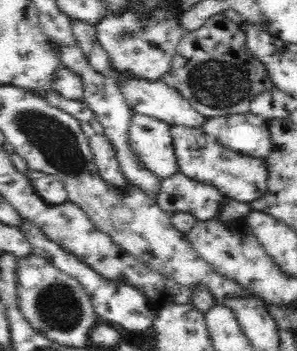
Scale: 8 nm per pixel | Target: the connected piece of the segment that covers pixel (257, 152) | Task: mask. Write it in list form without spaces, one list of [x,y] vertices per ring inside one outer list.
[[[252,112],[206,118],[201,130],[224,147],[247,156],[265,159],[272,147],[268,123]]]

